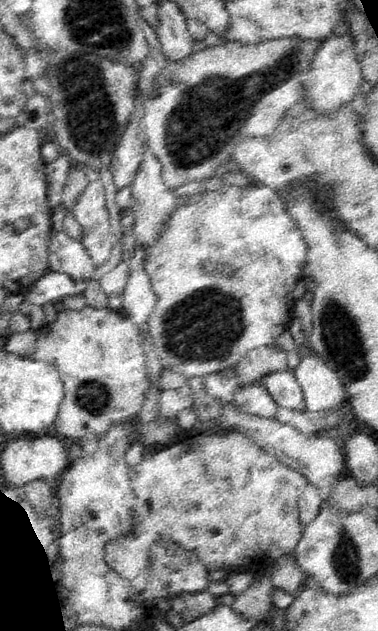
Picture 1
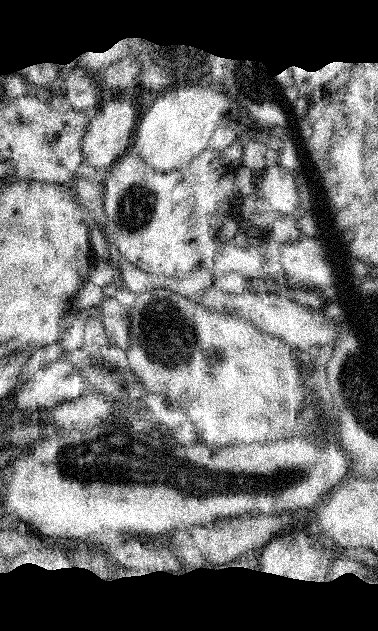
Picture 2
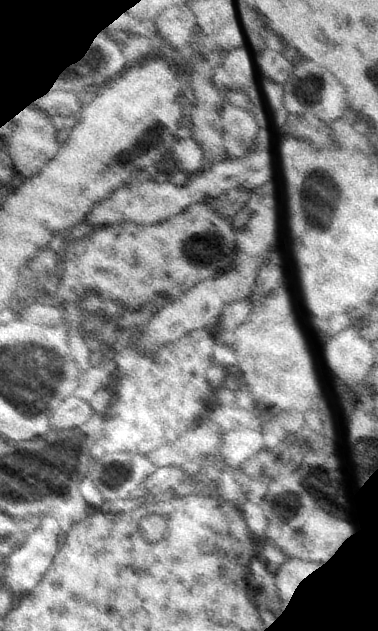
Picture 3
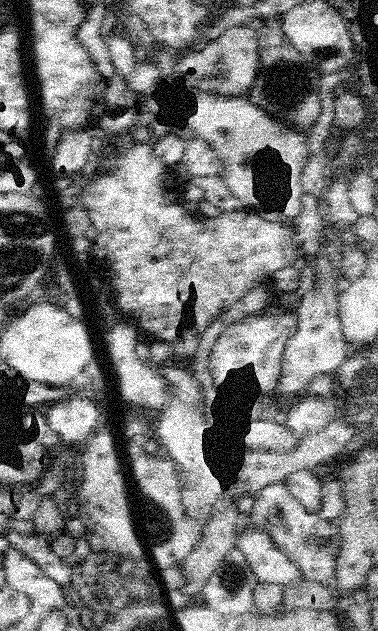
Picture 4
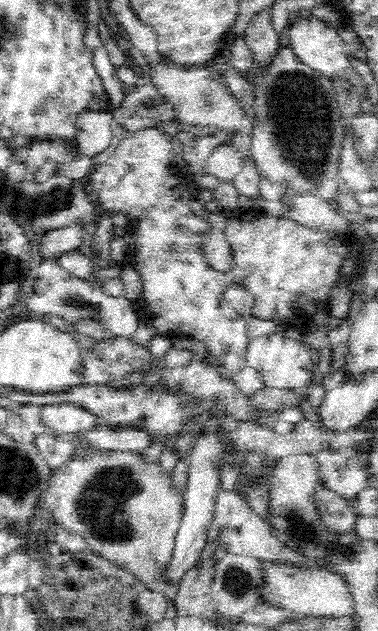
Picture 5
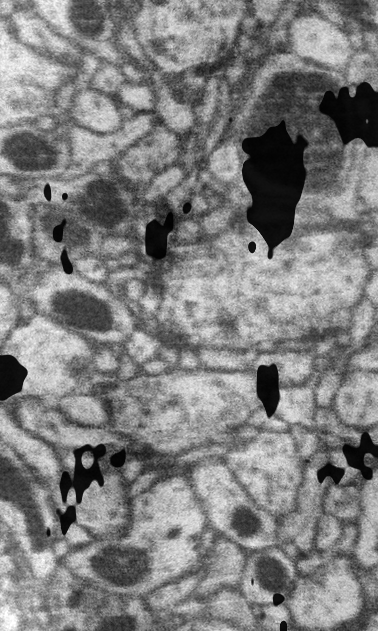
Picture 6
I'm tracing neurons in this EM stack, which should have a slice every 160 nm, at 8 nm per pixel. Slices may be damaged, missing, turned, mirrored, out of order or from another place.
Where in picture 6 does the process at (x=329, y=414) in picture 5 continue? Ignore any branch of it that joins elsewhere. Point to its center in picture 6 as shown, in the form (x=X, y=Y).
(x=364, y=400)

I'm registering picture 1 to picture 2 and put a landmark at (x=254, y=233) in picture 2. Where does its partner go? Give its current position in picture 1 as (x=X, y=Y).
(x=100, y=293)

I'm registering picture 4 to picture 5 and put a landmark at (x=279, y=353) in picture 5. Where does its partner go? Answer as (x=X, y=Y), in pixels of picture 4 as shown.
(x=262, y=357)

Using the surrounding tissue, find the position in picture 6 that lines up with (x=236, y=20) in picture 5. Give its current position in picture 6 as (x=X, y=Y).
(x=230, y=10)

